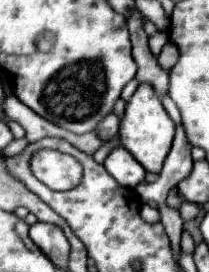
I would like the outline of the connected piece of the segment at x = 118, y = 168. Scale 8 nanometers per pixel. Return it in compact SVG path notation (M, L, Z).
M124 146L114 148L108 154L104 166L108 174L116 178L120 186L126 186L126 188L136 188L144 180L144 174L146 174L146 170L134 160L134 156Z

